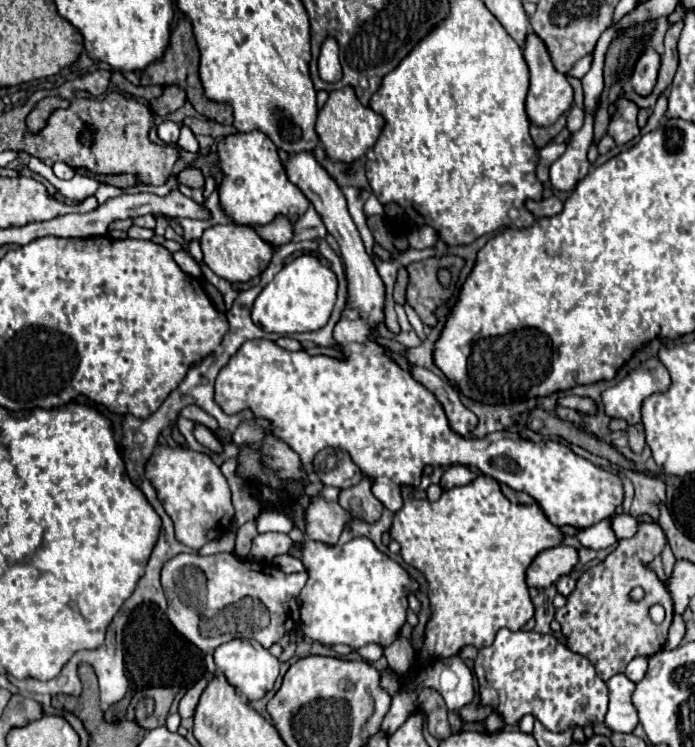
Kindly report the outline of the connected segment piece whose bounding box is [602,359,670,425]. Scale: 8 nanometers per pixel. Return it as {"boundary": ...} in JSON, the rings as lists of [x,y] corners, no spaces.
{"boundary":[[[648,359],[618,385],[604,391],[604,411],[610,417],[626,419],[628,425],[640,423],[640,407],[648,395],[664,393],[670,387],[670,375],[658,359]]]}

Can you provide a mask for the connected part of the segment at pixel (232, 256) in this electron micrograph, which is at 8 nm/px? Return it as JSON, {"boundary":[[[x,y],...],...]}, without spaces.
{"boundary":[[[226,223],[226,225],[214,225],[210,229],[204,231],[202,239],[200,239],[200,247],[204,253],[204,263],[222,279],[228,281],[250,281],[252,277],[260,275],[270,259],[272,259],[272,245],[266,243],[252,227],[248,225],[234,225],[234,223]]]}

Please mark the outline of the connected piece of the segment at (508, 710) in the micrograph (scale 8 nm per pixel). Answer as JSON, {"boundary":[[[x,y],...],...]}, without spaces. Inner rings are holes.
{"boundary":[[[500,629],[494,643],[486,649],[480,649],[474,659],[474,673],[480,685],[480,701],[490,705],[496,713],[502,715],[506,725],[518,725],[520,717],[530,713],[542,721],[542,725],[550,731],[564,731],[572,725],[588,725],[604,719],[604,711],[608,707],[608,687],[596,675],[592,663],[582,655],[570,651],[564,643],[560,643],[554,635],[540,635],[536,631],[510,631]]]}

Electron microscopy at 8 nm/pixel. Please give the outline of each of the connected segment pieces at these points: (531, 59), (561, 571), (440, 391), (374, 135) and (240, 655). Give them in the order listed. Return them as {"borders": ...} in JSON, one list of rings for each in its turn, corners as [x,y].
{"borders":[[[[528,33],[528,39],[524,41],[522,53],[524,53],[524,59],[526,59],[528,69],[530,69],[530,91],[528,91],[528,99],[526,99],[528,119],[534,125],[548,127],[566,109],[570,109],[570,105],[574,103],[574,99],[572,99],[572,87],[566,81],[566,77],[562,73],[558,73],[556,67],[552,67],[552,57],[548,55],[548,49],[544,47],[544,41],[536,33]]],[[[556,545],[544,549],[534,557],[526,571],[526,581],[530,587],[546,589],[560,577],[568,575],[578,563],[578,551],[570,545]]],[[[412,367],[410,371],[412,371],[414,379],[420,381],[426,389],[430,389],[430,391],[436,395],[436,399],[442,403],[442,407],[444,407],[444,411],[446,411],[446,417],[450,419],[450,427],[452,427],[456,433],[468,435],[470,429],[476,427],[478,422],[476,415],[462,405],[462,401],[460,401],[460,397],[458,397],[458,393],[456,393],[454,387],[450,387],[442,377],[434,375],[434,373],[428,371],[428,369]]],[[[342,87],[338,91],[332,91],[328,101],[324,103],[324,107],[318,113],[318,123],[316,123],[316,133],[322,141],[322,145],[326,147],[326,153],[332,161],[344,161],[344,163],[352,163],[354,159],[362,157],[380,137],[380,131],[384,127],[384,119],[374,113],[370,107],[362,105],[356,99],[356,93],[352,91],[352,87]]],[[[232,639],[224,645],[220,645],[214,651],[214,661],[216,667],[226,675],[226,679],[248,699],[248,701],[258,701],[262,699],[272,687],[274,681],[278,679],[278,659],[268,653],[256,639]]]]}

